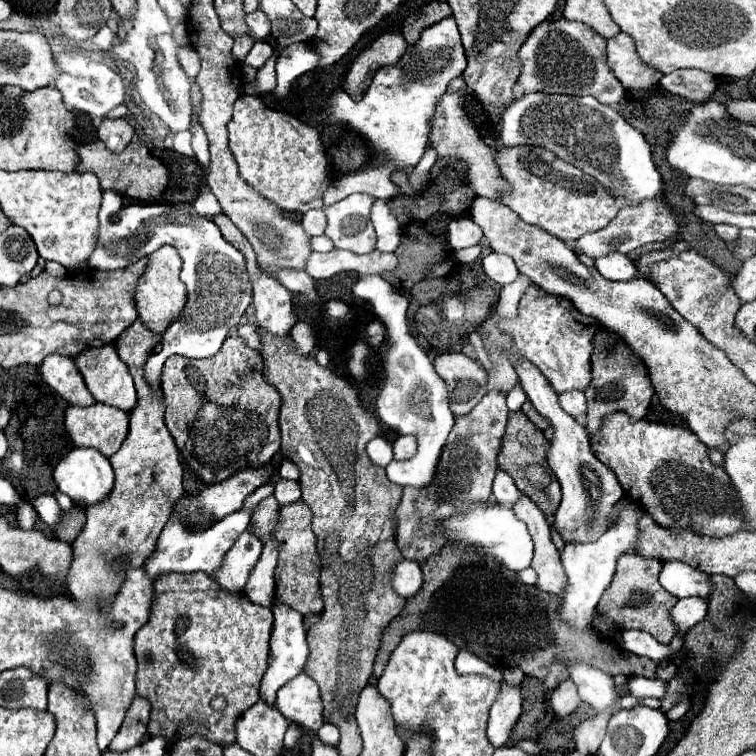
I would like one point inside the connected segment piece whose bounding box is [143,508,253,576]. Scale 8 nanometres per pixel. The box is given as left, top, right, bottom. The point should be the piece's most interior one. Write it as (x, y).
(178, 550)

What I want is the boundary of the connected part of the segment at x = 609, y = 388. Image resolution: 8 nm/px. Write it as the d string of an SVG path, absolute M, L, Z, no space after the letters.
M607 330L601 332L597 336L595 342L595 352L593 352L593 380L585 390L585 398L587 398L587 434L591 442L599 440L599 428L603 424L601 418L613 414L613 412L625 412L629 414L633 420L641 420L651 404L653 398L653 384L647 378L647 372L641 370L641 366L633 366L627 350L625 350L625 342L615 336L615 332Z

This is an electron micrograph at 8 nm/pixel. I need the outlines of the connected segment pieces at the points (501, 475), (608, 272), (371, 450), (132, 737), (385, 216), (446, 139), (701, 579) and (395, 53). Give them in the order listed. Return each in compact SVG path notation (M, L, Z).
M497 470L497 476L495 476L495 482L493 482L493 498L495 502L503 504L503 506L511 506L515 504L515 500L519 500L523 496L521 490L517 490L513 478L503 472L503 470Z
M619 252L597 258L595 266L601 272L601 276L605 276L609 280L623 280L623 282L627 282L627 280L633 280L637 276L637 268L631 262L631 258L625 256L625 254L619 254Z
M381 436L373 438L373 440L367 444L367 454L369 454L371 462L377 464L377 466L381 466L381 468L385 468L385 466L393 460L391 444L389 444L385 438L381 438Z
M137 696L133 700L133 704L129 706L127 716L123 720L123 726L117 732L117 736L113 738L109 748L117 750L117 752L123 752L123 750L129 750L131 746L139 744L147 736L149 714L151 714L151 704L145 702L145 698Z
M377 200L371 216L375 218L375 228L377 228L375 248L381 250L381 252L395 252L399 242L401 242L401 228L399 228L397 220L391 216L391 212L387 208L387 202Z
M457 90L453 94L445 92L439 98L437 110L431 118L429 146L437 150L439 158L459 158L459 160L463 160L463 164L467 164L467 182L473 186L477 196L485 196L489 200L501 202L503 194L509 190L509 182L499 174L499 166L495 162L495 148L485 144L477 126L467 116L463 98L465 98L465 90Z
M661 562L661 576L659 582L661 586L671 592L677 598L689 598L689 596L701 596L707 598L711 594L711 584L709 584L709 576L693 570L691 566L683 564L683 562Z
M399 32L383 34L367 50L363 50L351 64L343 88L353 100L361 100L369 88L375 72L383 66L393 66L405 54L405 38Z

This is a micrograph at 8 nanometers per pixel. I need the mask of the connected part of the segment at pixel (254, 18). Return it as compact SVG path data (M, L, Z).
M255 10L255 12L251 12L251 14L245 16L245 22L247 22L249 34L251 34L255 40L261 40L261 42L267 40L271 24L269 24L269 20L267 20L265 14L261 14L259 10Z

